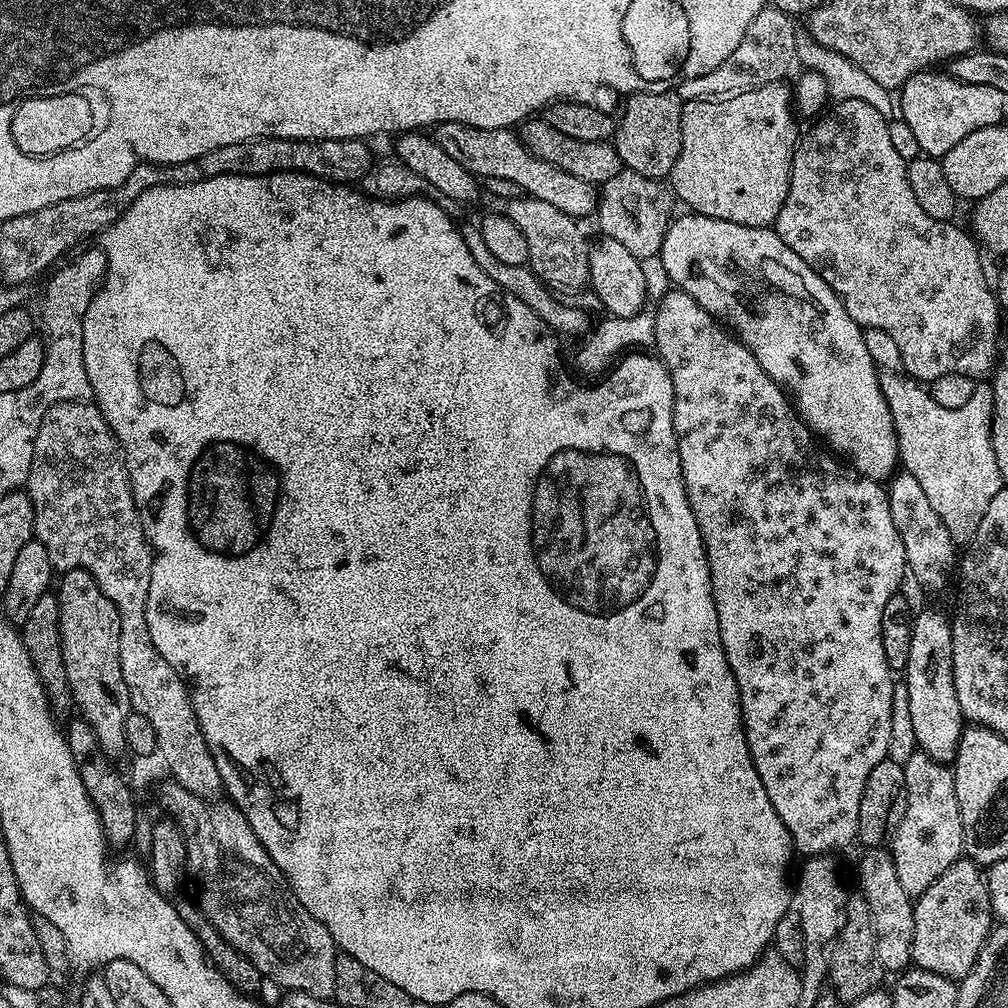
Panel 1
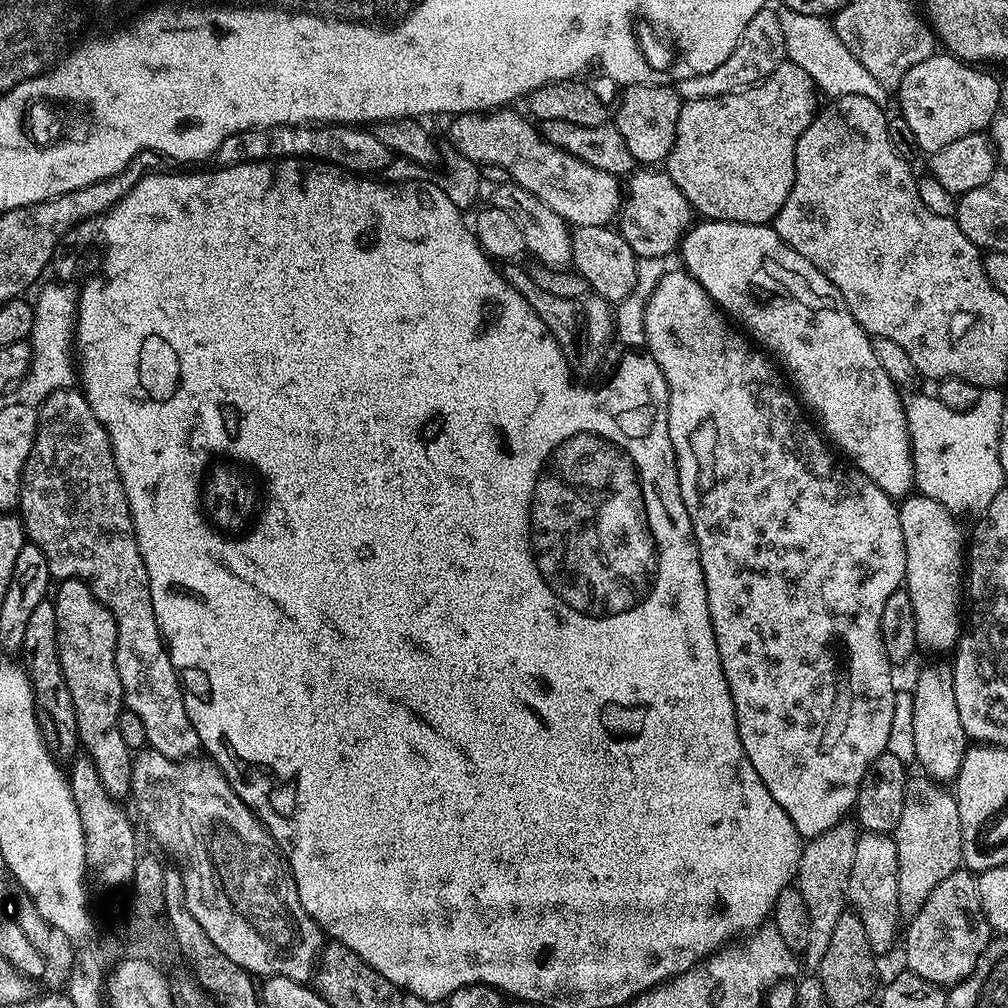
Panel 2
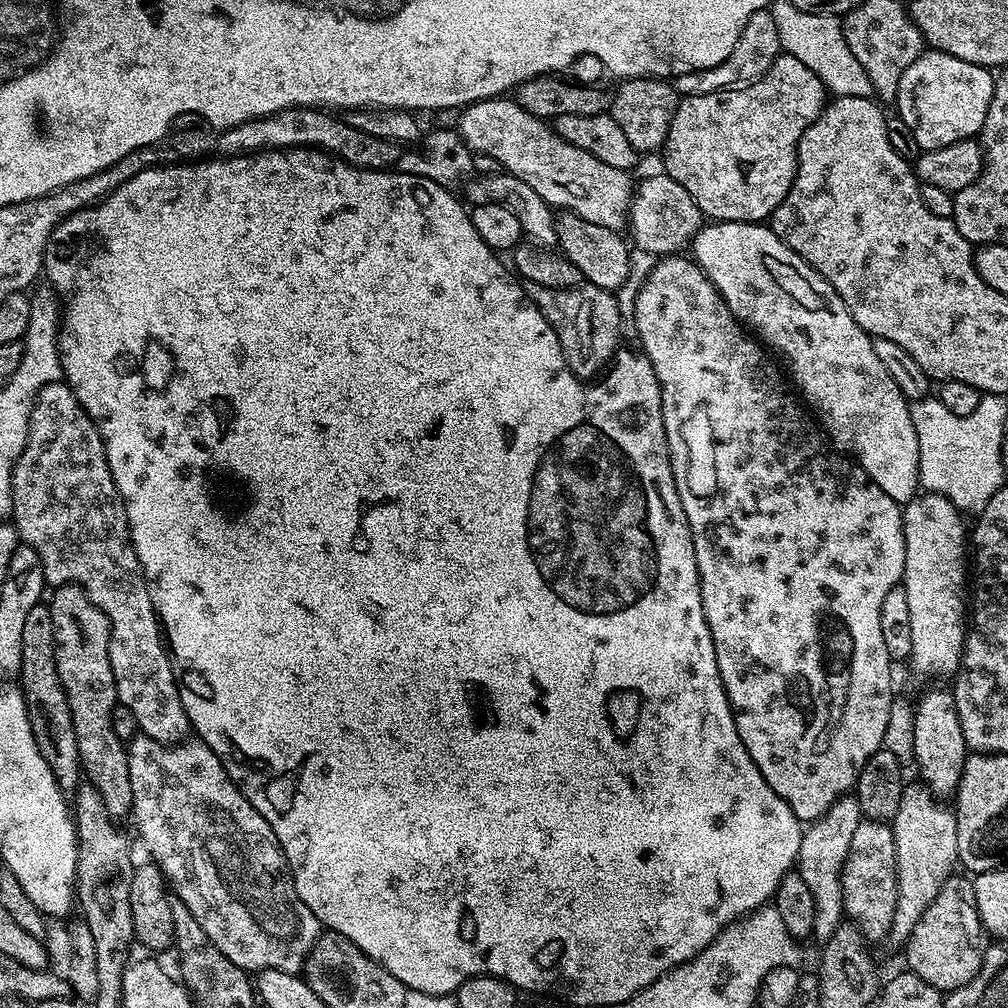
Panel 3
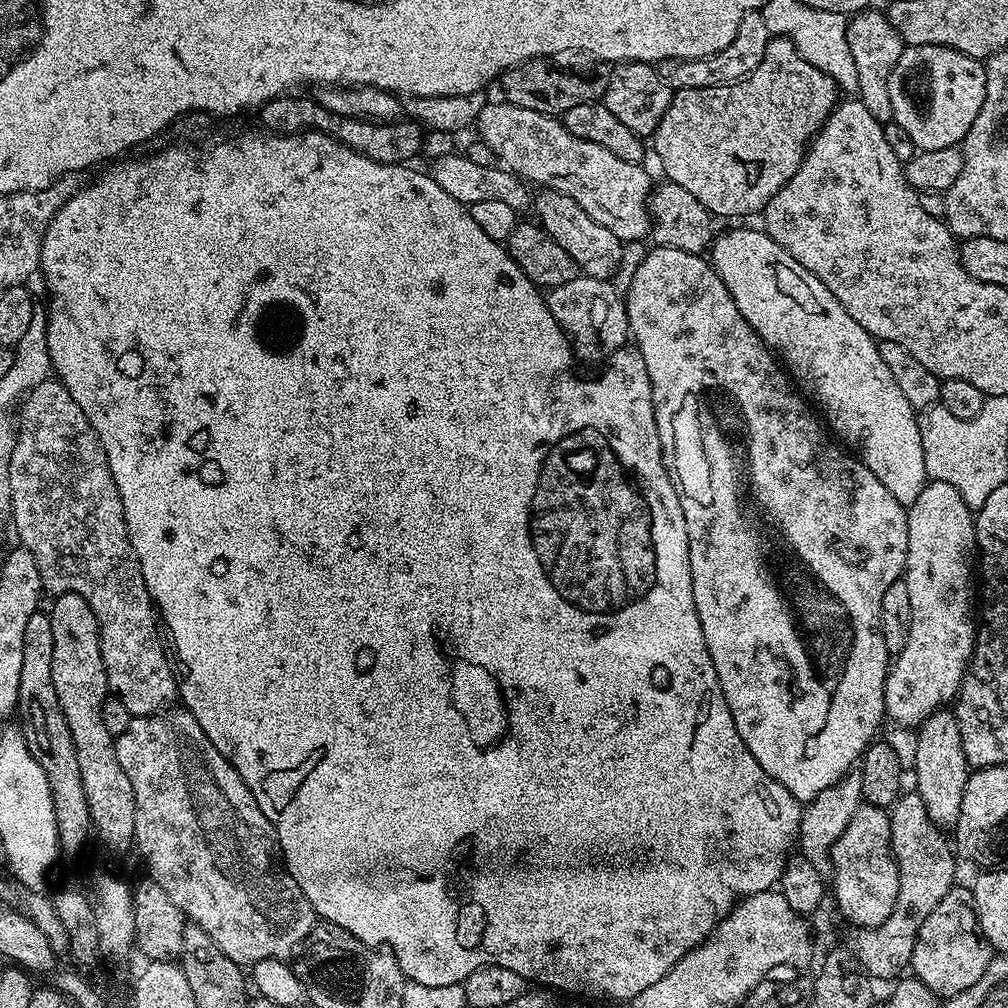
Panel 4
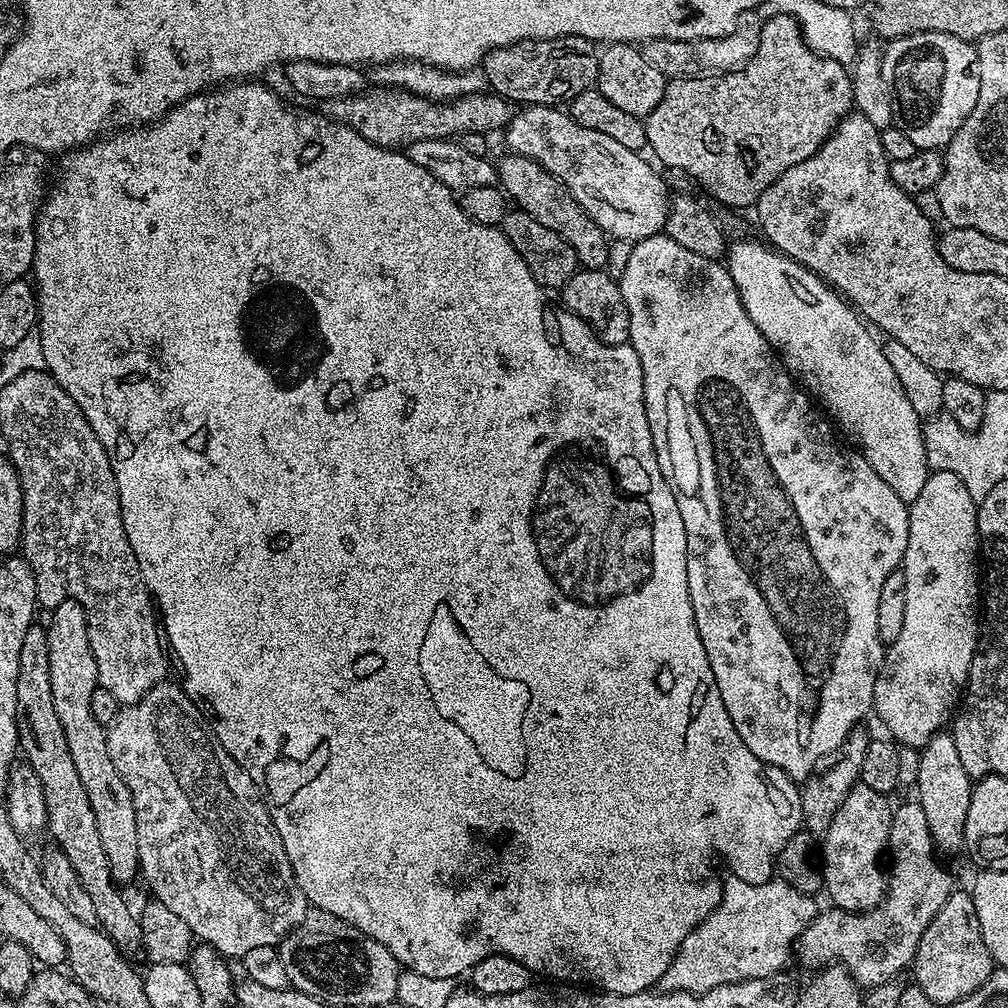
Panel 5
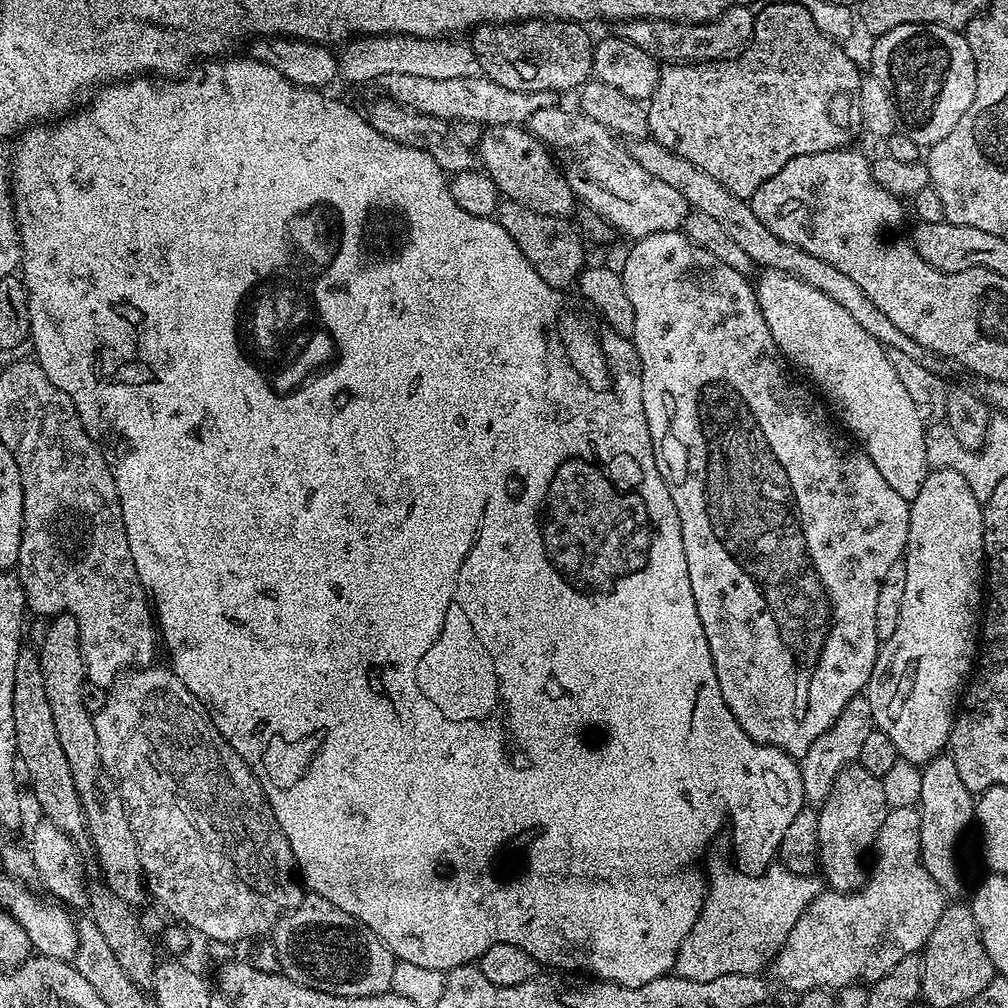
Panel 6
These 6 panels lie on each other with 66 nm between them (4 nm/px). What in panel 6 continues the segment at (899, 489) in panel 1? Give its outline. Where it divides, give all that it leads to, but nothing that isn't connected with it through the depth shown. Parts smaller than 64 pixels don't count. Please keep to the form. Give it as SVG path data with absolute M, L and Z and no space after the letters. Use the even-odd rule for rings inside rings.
M938 468L929 471L922 490L909 503L908 547L903 554L906 566L906 595L902 597L902 618L894 634L880 645L874 670L868 679L866 695L873 725L894 742L899 759L914 765L931 763L948 748L952 724L966 681L978 656L978 625L982 616L982 581L986 576L984 559L984 509L974 498L966 478L958 470Z

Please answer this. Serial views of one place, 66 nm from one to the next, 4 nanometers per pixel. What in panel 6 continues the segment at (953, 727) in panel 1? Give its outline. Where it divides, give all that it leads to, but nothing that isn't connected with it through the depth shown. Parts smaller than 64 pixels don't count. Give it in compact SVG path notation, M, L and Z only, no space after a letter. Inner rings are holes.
M951 755L934 757L922 768L922 794L918 805L922 822L922 862L930 870L930 878L938 882L945 897L956 898L960 892L960 864L956 861L956 851L964 831L974 824L974 794L962 786L958 778L958 766L954 766Z

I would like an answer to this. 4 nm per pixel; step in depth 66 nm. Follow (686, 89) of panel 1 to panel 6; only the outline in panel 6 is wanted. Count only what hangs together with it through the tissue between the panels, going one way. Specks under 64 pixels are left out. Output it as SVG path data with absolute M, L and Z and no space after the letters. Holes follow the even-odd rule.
M727 8L717 20L710 20L707 24L686 24L674 20L625 20L619 25L618 34L634 42L634 46L642 46L642 50L646 50L660 62L723 60L729 54L743 49L752 39L756 17L750 8Z

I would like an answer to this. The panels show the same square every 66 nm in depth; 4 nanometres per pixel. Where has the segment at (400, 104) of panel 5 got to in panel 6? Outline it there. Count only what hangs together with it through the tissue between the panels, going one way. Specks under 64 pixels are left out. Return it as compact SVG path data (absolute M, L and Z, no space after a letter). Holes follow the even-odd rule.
M398 74L389 76L383 81L387 95L397 104L412 108L416 112L424 112L438 120L455 122L465 120L481 126L494 124L527 125L528 119L538 110L553 107L558 96L554 92L523 92L522 90L506 90L506 86L498 86L490 77L483 74L466 78L422 78L416 74Z

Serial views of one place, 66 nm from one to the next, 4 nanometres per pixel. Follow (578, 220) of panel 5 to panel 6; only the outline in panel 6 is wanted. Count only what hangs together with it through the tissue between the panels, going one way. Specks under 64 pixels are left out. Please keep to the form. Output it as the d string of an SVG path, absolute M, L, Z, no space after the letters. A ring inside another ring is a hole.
M494 124L485 127L480 133L478 145L478 160L483 171L498 186L501 197L518 202L522 206L530 206L530 210L538 210L538 214L550 214L551 216L571 217L572 207L578 204L572 195L570 182L564 177L564 173L551 152L537 136L533 136L527 127L518 124Z

